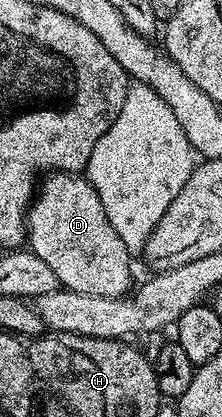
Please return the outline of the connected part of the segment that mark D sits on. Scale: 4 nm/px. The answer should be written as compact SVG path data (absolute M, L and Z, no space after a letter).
M53 171L40 182L39 192L27 214L27 245L51 271L55 271L58 282L73 293L119 297L128 294L134 284L133 273L129 270L131 251L123 239L119 239L115 227L111 227L111 219L107 219L107 211L103 211L103 203L88 176Z

